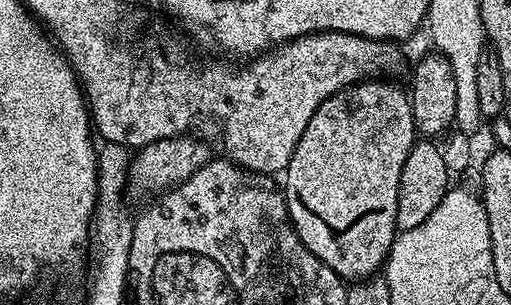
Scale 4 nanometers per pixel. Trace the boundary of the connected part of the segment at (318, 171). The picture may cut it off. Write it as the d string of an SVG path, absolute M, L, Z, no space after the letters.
M366 81L354 83L351 87L344 87L339 93L335 93L307 121L307 129L303 129L303 137L299 137L299 145L295 145L291 161L285 166L283 178L283 198L288 222L292 231L300 238L301 243L313 254L316 259L323 261L323 265L330 267L334 273L346 281L360 281L376 276L385 266L385 259L389 255L389 250L393 244L397 230L397 202L399 201L399 181L401 180L401 170L403 161L407 161L407 153L411 153L415 142L415 128L413 126L413 114L409 104L409 96L404 86L396 87L393 81Z

